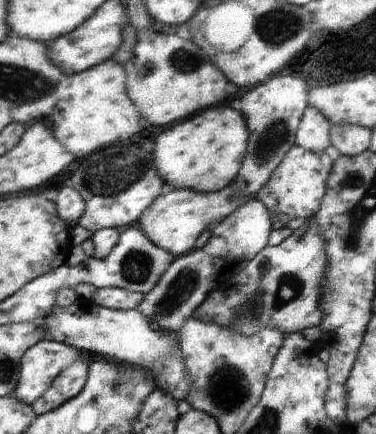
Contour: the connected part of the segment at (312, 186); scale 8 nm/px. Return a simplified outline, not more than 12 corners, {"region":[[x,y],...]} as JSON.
{"region":[[295,144],[256,199],[273,229],[318,214],[334,162]]}

